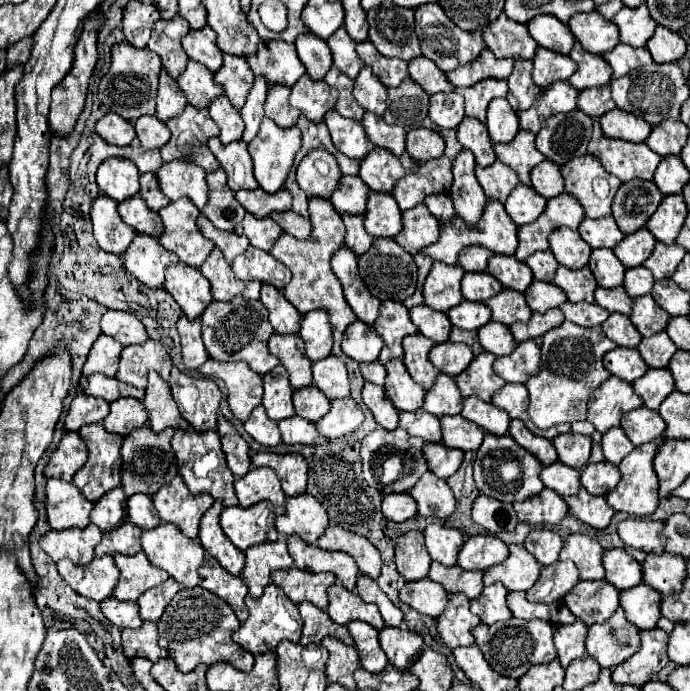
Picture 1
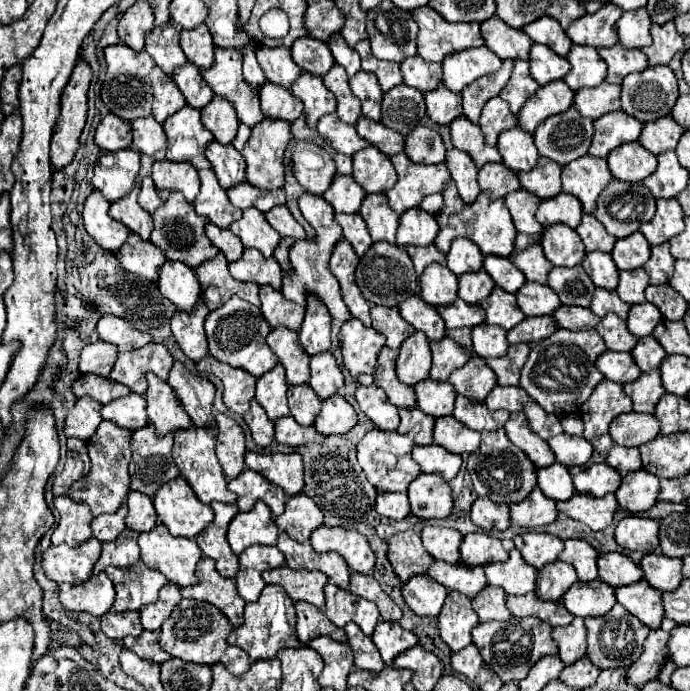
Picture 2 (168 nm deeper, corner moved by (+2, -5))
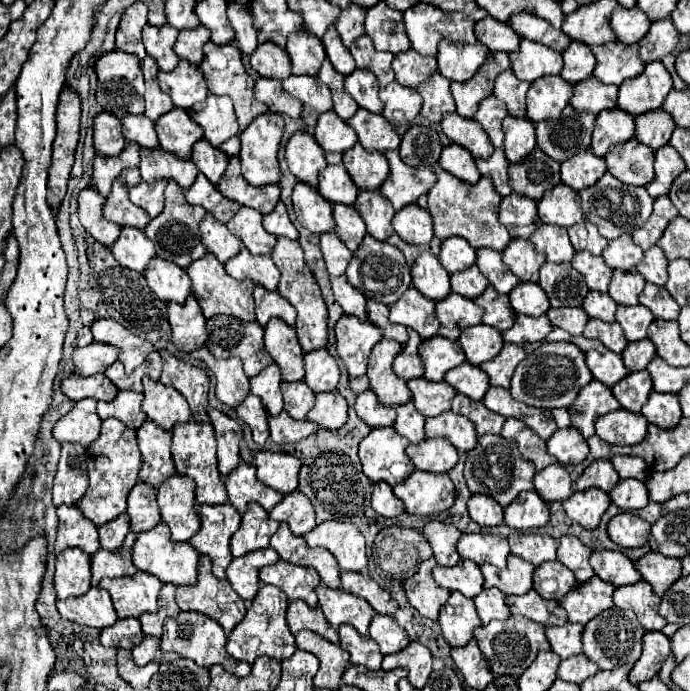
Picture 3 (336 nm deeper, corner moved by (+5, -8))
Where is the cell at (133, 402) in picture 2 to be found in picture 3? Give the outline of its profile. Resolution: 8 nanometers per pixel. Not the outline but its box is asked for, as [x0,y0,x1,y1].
[98,390,146,430]

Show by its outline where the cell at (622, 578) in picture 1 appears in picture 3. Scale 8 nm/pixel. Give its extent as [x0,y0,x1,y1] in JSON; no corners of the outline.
[590,550,642,588]

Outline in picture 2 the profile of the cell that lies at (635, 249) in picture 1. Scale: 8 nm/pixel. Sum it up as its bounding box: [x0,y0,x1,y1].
[611,231,649,269]

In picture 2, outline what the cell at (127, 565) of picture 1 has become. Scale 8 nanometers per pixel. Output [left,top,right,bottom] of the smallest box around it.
[105,561,167,613]

